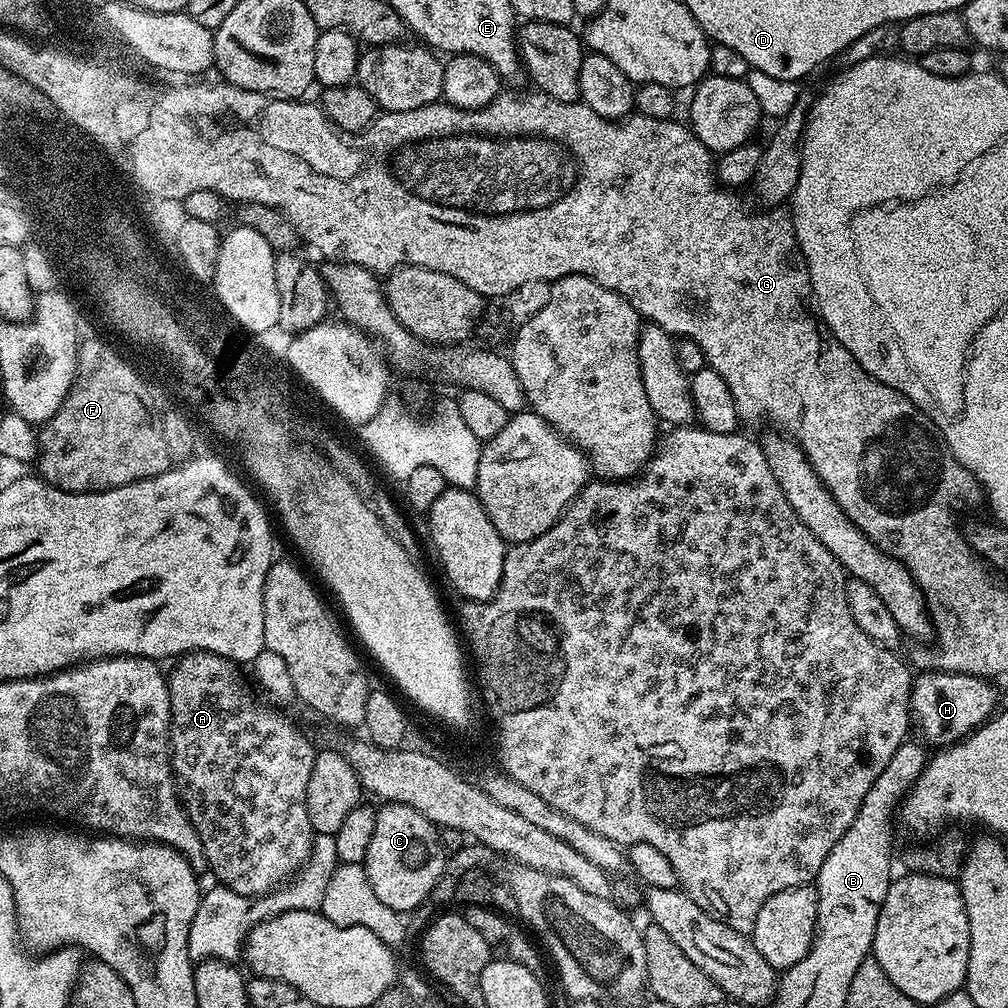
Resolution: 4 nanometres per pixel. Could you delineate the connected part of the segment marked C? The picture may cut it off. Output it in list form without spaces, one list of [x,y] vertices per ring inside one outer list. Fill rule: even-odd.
[[[385,803],[377,811],[374,838],[370,838],[370,850],[366,854],[363,867],[379,901],[396,912],[407,914],[411,908],[418,907],[435,890],[436,883],[445,875],[446,853],[444,854],[444,848],[440,845],[439,834],[441,835],[437,825],[432,824],[422,814],[418,814],[418,810],[405,804]]]

